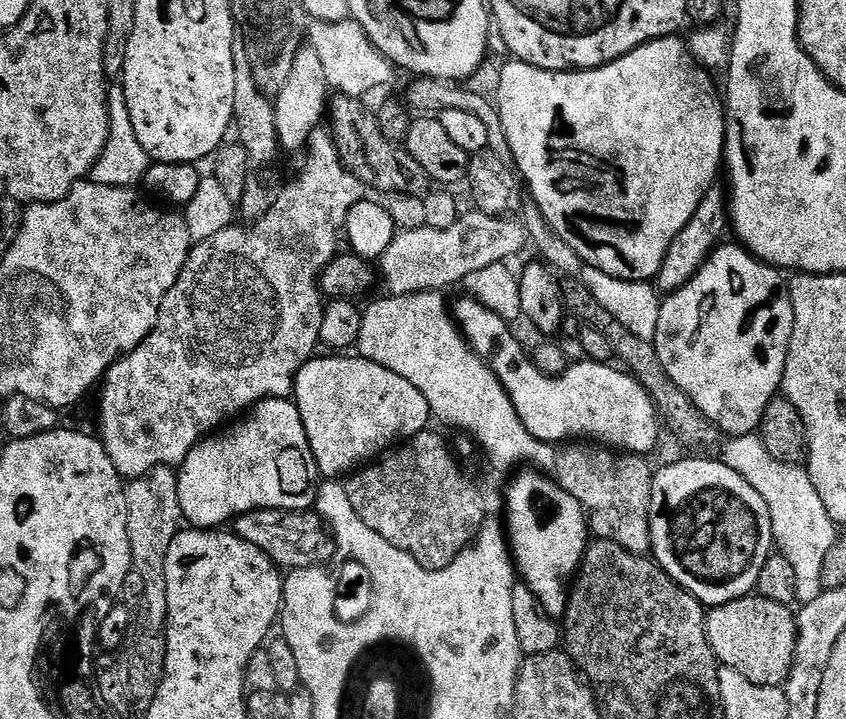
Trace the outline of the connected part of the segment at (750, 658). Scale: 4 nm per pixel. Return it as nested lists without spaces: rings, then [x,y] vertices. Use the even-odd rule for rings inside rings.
[[[749,594],[740,600],[715,605],[707,613],[704,625],[708,631],[710,646],[723,667],[738,670],[738,674],[742,674],[750,682],[761,684],[763,688],[771,688],[783,685],[791,672],[792,659],[795,658],[796,621],[797,617],[789,605],[770,601],[759,594]]]

